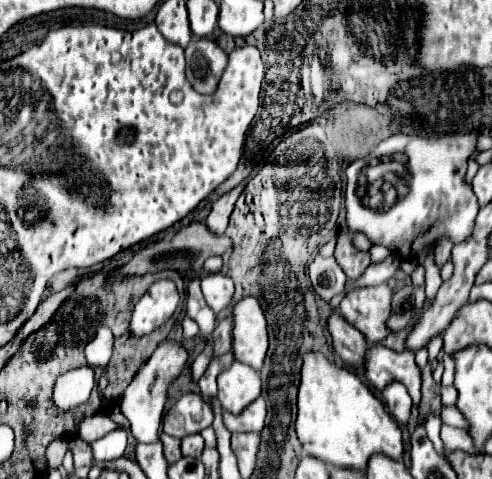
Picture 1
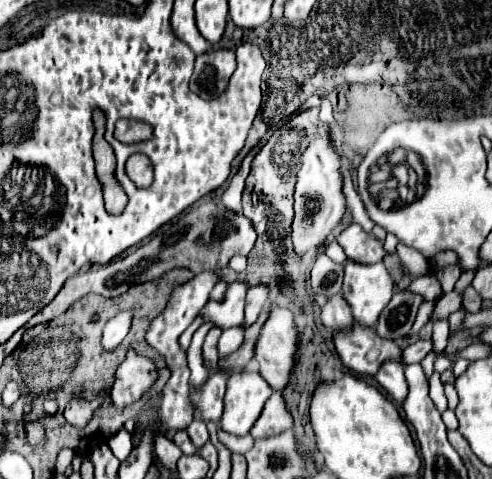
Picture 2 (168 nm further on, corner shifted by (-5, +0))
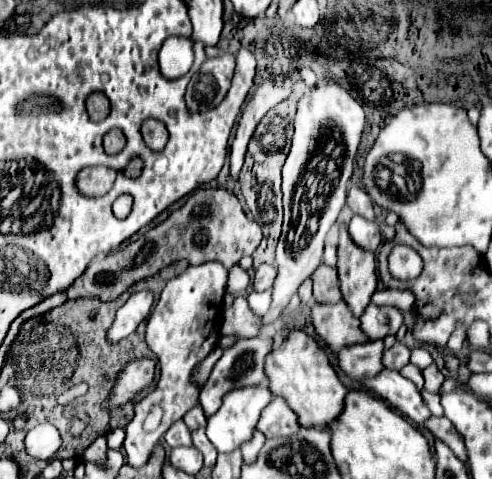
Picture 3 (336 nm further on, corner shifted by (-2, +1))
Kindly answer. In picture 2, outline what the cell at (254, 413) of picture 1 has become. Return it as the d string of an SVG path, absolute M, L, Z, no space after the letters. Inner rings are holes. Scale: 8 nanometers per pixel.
M273 393L269 397L269 401L265 403L265 409L261 413L261 417L257 419L257 423L251 429L251 435L255 439L261 437L273 437L279 435L287 429L293 427L293 417L289 415L289 409L285 407L285 399L281 393Z

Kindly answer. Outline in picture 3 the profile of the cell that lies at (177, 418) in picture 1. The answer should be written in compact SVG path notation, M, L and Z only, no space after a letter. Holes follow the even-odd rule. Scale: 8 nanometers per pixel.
M244 338L238 344L234 344L232 348L224 350L224 356L216 362L216 368L212 370L206 386L200 392L200 406L204 408L206 416L212 416L220 404L222 404L222 396L228 390L234 388L242 388L242 386L256 386L256 384L264 384L266 374L264 374L264 358L266 352L272 350L272 340L262 340L262 338Z

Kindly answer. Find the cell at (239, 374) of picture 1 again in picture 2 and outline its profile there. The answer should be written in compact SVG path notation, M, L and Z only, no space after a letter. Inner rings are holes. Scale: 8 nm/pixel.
M257 371L233 373L227 381L225 411L219 419L219 429L231 435L247 435L263 411L273 389Z

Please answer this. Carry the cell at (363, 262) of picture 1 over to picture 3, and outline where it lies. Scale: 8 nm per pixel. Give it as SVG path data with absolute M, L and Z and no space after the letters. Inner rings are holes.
M352 216L350 224L348 224L348 232L350 232L350 238L360 248L370 250L370 252L376 252L380 242L382 242L382 234L380 234L378 224L376 222L368 222L362 216Z

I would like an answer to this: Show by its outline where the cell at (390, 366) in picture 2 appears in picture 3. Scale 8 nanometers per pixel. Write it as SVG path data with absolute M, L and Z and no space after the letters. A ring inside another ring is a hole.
M372 340L368 344L358 344L342 350L338 354L340 368L354 380L358 378L372 378L384 370L382 356L384 356L384 340Z

